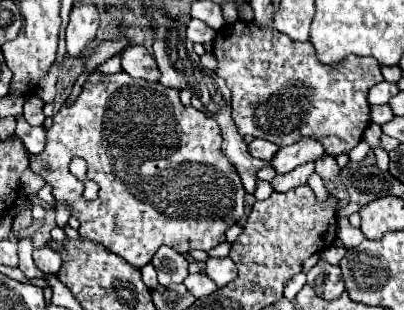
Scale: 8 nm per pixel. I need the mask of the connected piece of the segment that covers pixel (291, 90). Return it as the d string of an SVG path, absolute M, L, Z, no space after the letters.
M226 23L216 39L214 39L214 55L216 55L216 61L218 61L218 67L216 67L216 73L226 81L228 89L232 91L232 119L238 127L238 131L244 135L244 137L262 137L262 139L268 139L272 143L278 143L280 147L282 145L290 145L294 141L298 141L300 137L308 137L308 135L314 135L326 149L326 155L340 155L340 153L350 153L362 139L362 133L364 129L370 125L370 103L368 103L368 91L384 81L382 73L380 73L380 63L374 59L374 57L358 57L358 55L350 55L350 59L344 59L342 63L338 65L324 65L318 61L316 57L316 51L314 51L314 45L312 43L298 43L298 41L292 41L288 35L282 35L280 31L276 29L262 29L262 27L254 27L252 23Z

